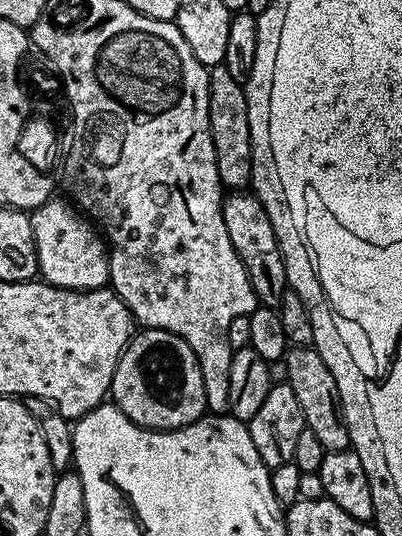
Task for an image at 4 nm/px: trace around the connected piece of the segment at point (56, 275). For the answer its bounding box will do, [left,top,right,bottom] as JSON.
[30,199,111,289]

